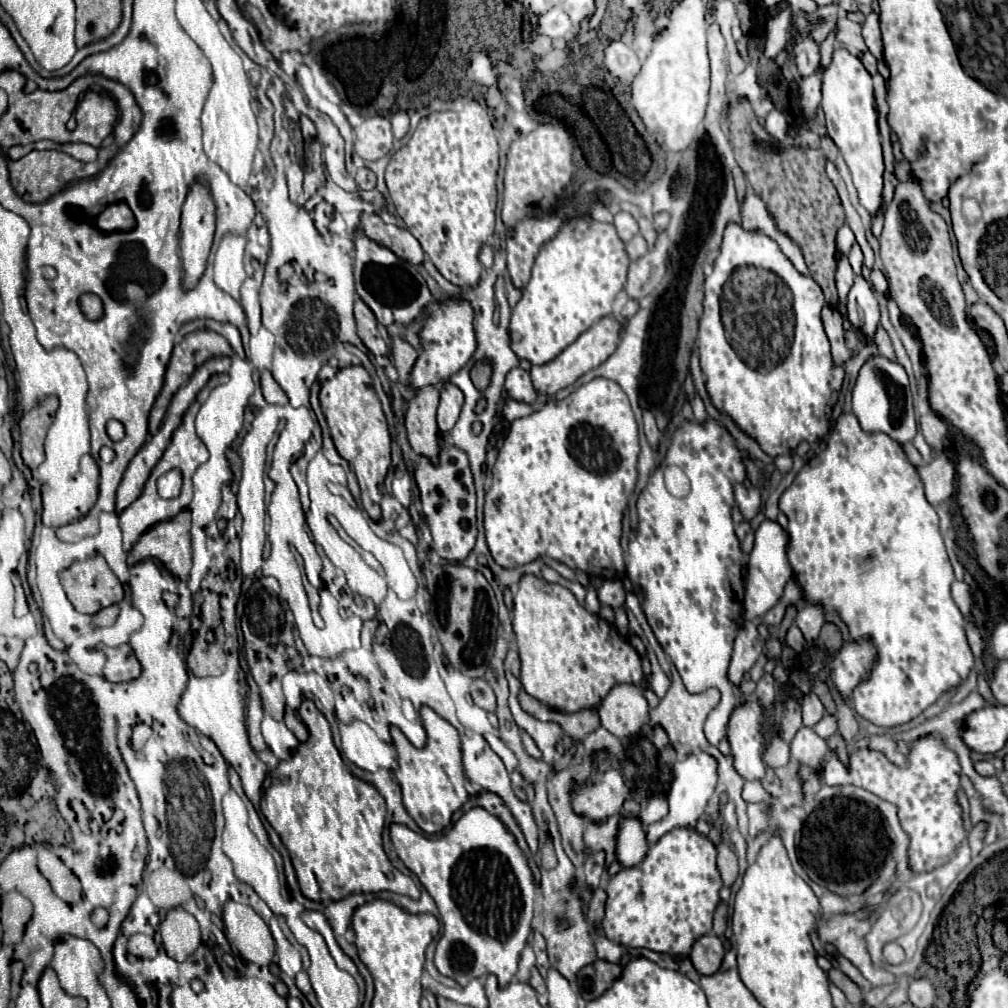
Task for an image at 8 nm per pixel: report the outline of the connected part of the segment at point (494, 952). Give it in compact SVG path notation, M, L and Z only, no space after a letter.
M475 807L453 823L453 827L439 839L429 841L425 835L411 831L407 825L391 825L391 841L399 859L419 877L421 885L437 903L443 923L443 935L435 949L435 967L439 973L455 979L459 985L467 985L477 977L495 975L499 985L505 987L515 975L519 955L527 945L535 907L531 869L505 825L485 809Z

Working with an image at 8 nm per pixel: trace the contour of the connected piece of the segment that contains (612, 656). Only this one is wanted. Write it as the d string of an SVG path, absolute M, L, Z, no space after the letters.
M523 575L517 585L513 603L513 629L517 635L517 647L521 655L521 685L531 697L539 699L549 709L561 713L593 709L617 683L641 683L643 669L639 653L629 645L629 641L621 637L613 623L607 623L599 615L593 615L585 607L581 607L567 587L547 583L537 575Z

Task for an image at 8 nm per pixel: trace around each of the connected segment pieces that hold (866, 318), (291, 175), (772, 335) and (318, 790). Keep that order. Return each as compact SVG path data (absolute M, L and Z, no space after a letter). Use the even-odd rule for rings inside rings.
M855 277L855 283L847 295L845 317L851 321L855 331L863 333L867 343L873 341L875 331L881 325L879 315L879 301L873 287L863 277Z
M293 163L287 169L287 185L289 185L289 197L295 203L297 197L303 193L303 169L297 163Z
M729 223L725 227L723 243L713 263L713 271L705 277L703 285L705 285L705 299L703 299L703 317L699 323L699 363L703 375L707 377L705 389L711 403L721 413L727 413L743 433L755 439L769 457L793 453L801 441L813 443L823 435L827 435L831 427L831 411L839 399L845 371L841 365L833 363L829 351L829 341L821 323L821 309L825 307L825 297L815 279L811 279L811 275L801 275L771 237L759 231L747 231L743 229L741 223ZM791 293L795 309L791 307ZM789 331L795 333L793 345L789 341Z
M305 699L299 707L299 713L301 721L309 729L309 739L297 747L289 761L281 761L279 767L269 773L271 781L261 797L261 813L279 833L283 845L289 849L301 893L317 903L325 903L325 895L333 901L339 901L343 899L343 895L379 891L393 891L411 899L419 899L417 885L399 869L395 869L383 851L381 833L385 823L385 799L373 785L359 781L343 765L343 759L331 737L331 727L325 715L315 707L315 703Z

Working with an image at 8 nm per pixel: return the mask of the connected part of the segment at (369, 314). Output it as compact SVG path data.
M361 299L355 301L355 319L357 319L357 333L359 333L361 341L363 341L363 345L375 357L385 355L389 351L389 347L379 335L379 325L377 325L377 319L375 319L373 311Z

